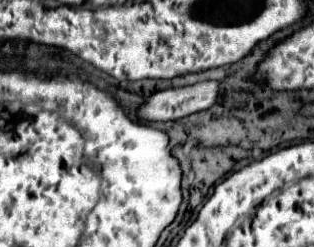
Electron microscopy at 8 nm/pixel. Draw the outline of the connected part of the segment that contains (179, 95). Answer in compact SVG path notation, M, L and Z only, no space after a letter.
M205 81L179 89L165 89L153 93L139 109L141 121L177 121L191 113L209 109L217 99L217 83Z

